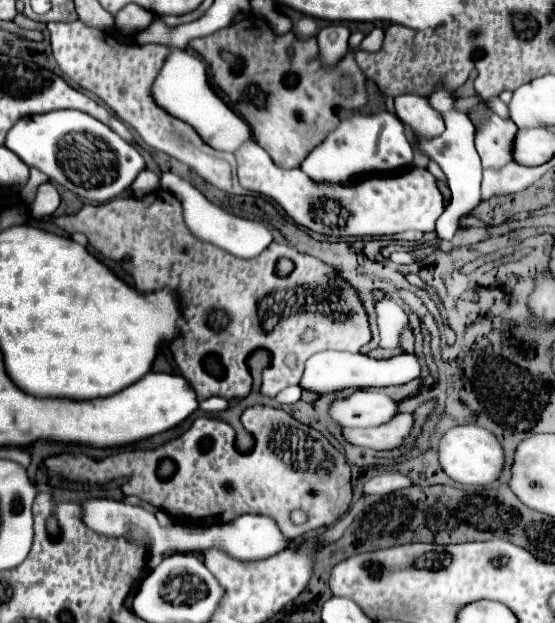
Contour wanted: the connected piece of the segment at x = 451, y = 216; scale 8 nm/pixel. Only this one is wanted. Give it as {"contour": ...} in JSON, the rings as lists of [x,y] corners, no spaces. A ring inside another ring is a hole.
{"contour":[[[436,88],[434,94],[428,100],[432,104],[432,108],[442,112],[444,122],[446,122],[446,132],[440,134],[438,138],[432,138],[432,140],[418,140],[418,148],[430,160],[434,160],[442,168],[446,178],[448,178],[448,186],[452,190],[452,200],[446,206],[444,214],[436,220],[436,234],[438,234],[440,240],[452,240],[454,232],[460,228],[458,220],[480,204],[482,166],[480,166],[480,156],[478,156],[478,152],[474,148],[474,126],[472,126],[472,122],[468,120],[466,114],[460,114],[460,112],[454,110],[452,94],[448,90],[444,90],[444,88]]]}

